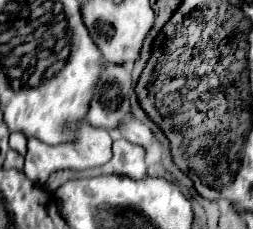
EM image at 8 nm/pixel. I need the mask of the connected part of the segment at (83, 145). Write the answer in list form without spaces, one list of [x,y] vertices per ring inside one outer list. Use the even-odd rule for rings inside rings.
[[[89,123],[79,125],[79,141],[75,145],[39,145],[39,141],[29,141],[27,143],[27,155],[25,155],[25,175],[29,181],[35,181],[33,185],[43,187],[45,181],[49,179],[51,173],[63,171],[63,169],[73,169],[73,171],[85,171],[93,167],[101,167],[111,159],[111,135],[107,129],[93,129]]]

